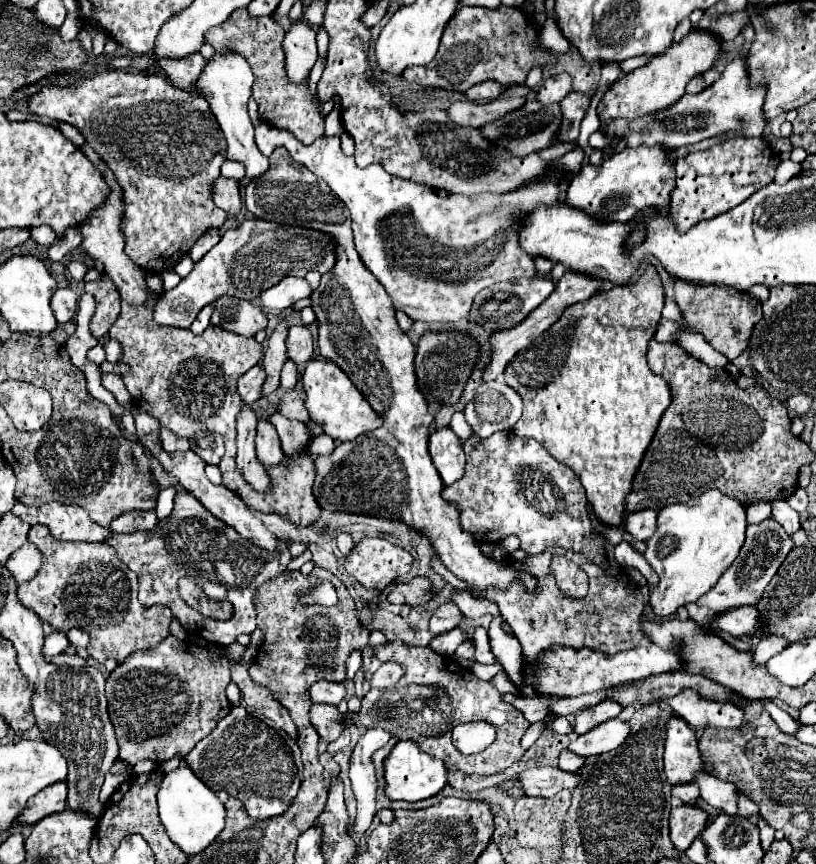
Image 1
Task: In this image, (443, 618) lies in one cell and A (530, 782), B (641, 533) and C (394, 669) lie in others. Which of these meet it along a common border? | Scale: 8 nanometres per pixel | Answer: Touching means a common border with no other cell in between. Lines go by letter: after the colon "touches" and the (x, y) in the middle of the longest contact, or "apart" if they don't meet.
A: apart
B: apart
C: apart

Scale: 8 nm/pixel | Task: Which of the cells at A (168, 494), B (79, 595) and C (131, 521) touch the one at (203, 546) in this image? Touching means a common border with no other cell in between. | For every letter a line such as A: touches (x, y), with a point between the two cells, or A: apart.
A: touches (171, 509)
B: touches (136, 575)
C: touches (136, 531)

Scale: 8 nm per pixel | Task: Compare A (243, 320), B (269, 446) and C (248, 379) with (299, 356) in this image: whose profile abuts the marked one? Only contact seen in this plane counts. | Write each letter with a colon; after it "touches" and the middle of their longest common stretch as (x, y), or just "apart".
A: apart
B: apart
C: apart

